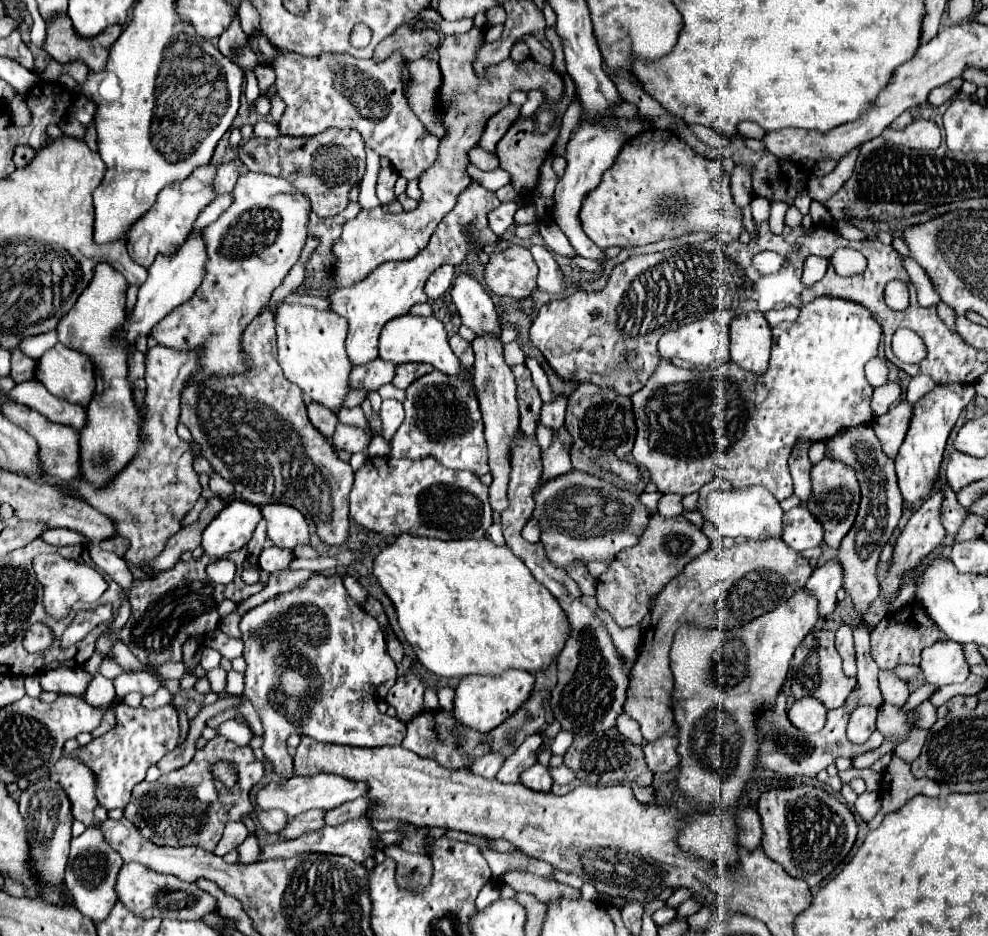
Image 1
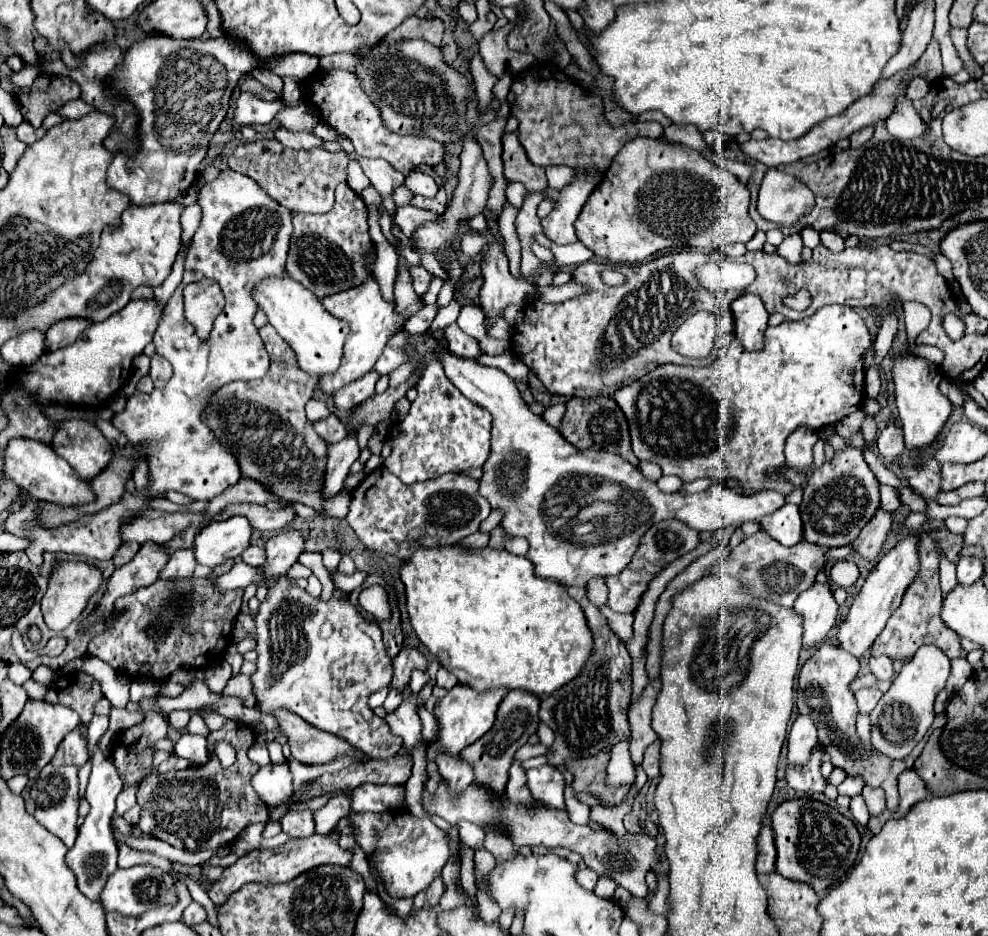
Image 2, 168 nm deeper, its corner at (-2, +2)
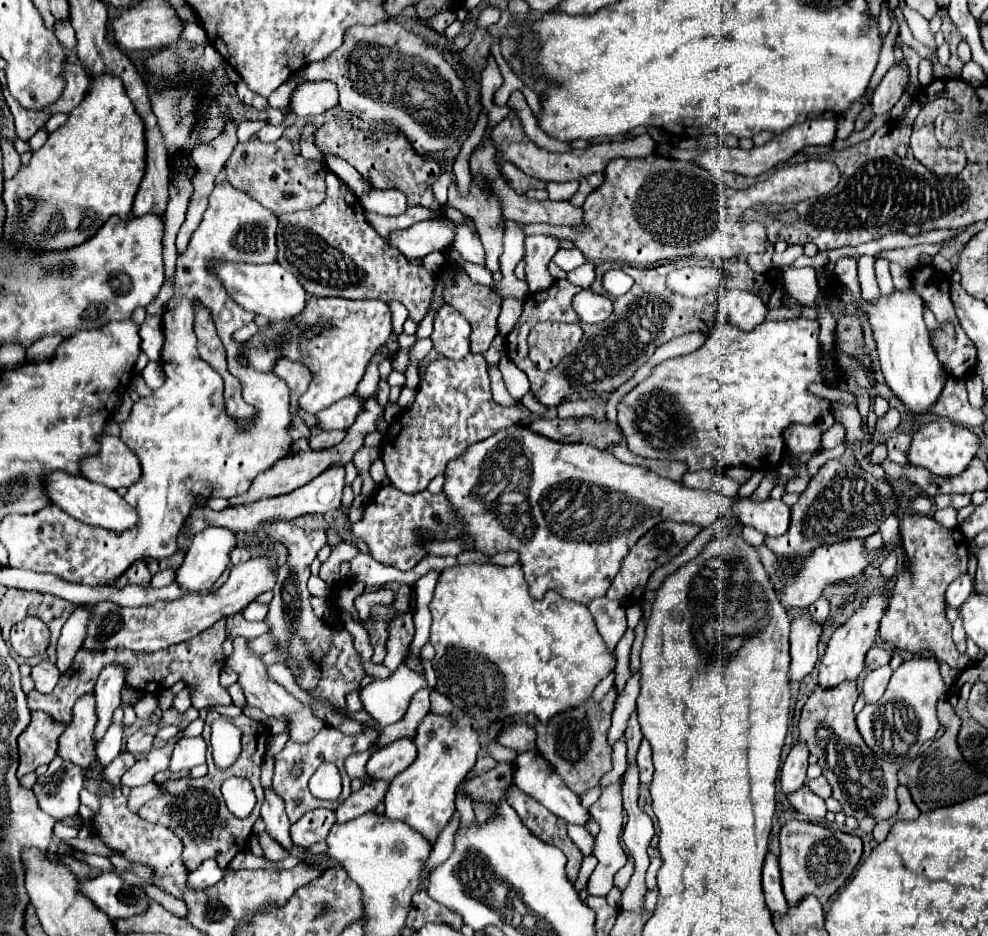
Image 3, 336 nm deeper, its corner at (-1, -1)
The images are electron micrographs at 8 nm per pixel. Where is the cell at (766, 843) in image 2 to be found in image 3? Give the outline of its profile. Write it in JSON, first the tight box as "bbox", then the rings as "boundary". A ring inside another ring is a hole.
{"bbox":[762,853,788,913],"boundary":[[[774,853],[766,855],[764,861],[764,871],[762,871],[762,889],[766,897],[766,905],[774,913],[786,911],[788,903],[782,895],[782,885],[780,885],[780,869],[778,869],[778,857]]]}

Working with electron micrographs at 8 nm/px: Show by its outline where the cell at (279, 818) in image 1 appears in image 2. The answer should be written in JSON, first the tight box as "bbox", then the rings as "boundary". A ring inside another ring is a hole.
{"bbox":[281,810,315,838],"boundary":[[[301,810],[301,812],[287,812],[281,820],[283,832],[303,838],[303,836],[313,836],[315,834],[315,822],[313,822],[313,812],[311,810]]]}

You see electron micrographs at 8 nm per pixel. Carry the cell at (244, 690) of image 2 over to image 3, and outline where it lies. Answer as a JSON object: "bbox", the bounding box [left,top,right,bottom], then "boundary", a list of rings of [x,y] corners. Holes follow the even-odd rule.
{"bbox":[228,683,248,709],"boundary":[[[234,683],[234,685],[230,685],[230,687],[228,687],[228,693],[230,693],[230,697],[232,697],[232,701],[234,701],[234,705],[236,705],[236,707],[244,709],[244,707],[248,705],[248,701],[246,701],[246,695],[244,695],[244,691],[242,691],[240,683]]]}

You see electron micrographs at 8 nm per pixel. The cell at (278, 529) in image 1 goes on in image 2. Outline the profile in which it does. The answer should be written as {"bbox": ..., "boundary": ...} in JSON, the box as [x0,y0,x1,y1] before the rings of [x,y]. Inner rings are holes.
{"bbox":[257,530,305,584],"boundary":[[[287,530],[267,540],[265,544],[265,564],[259,566],[261,580],[257,584],[269,584],[279,576],[287,574],[287,570],[297,562],[303,552],[305,538],[299,530]]]}

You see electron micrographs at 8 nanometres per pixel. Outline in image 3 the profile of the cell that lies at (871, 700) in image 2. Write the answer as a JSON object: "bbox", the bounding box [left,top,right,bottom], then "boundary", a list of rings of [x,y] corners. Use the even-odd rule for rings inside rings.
{"bbox":[862,665,892,705],"boundary":[[[886,665],[886,667],[880,667],[880,669],[874,669],[866,675],[864,679],[864,687],[862,687],[862,695],[864,695],[864,701],[870,705],[870,703],[878,703],[878,699],[884,695],[886,691],[886,685],[890,681],[890,675],[892,675],[892,669]]]}

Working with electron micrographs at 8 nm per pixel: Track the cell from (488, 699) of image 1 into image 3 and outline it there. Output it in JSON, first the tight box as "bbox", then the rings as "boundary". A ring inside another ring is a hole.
{"bbox":[384,711,482,843],"boundary":[[[430,711],[420,723],[414,743],[418,747],[418,757],[388,785],[384,815],[412,825],[416,831],[430,837],[430,843],[434,843],[436,835],[444,829],[454,811],[456,787],[464,781],[478,759],[482,749],[482,731],[474,729],[472,719],[466,715],[438,715]]]}

